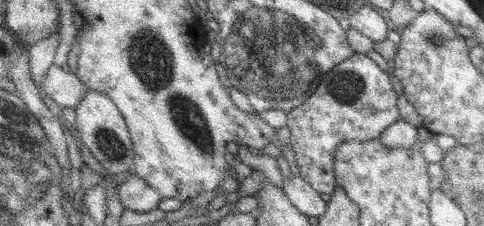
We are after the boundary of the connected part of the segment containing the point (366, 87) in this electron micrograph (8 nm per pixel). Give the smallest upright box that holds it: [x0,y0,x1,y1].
[286,53,401,196]

